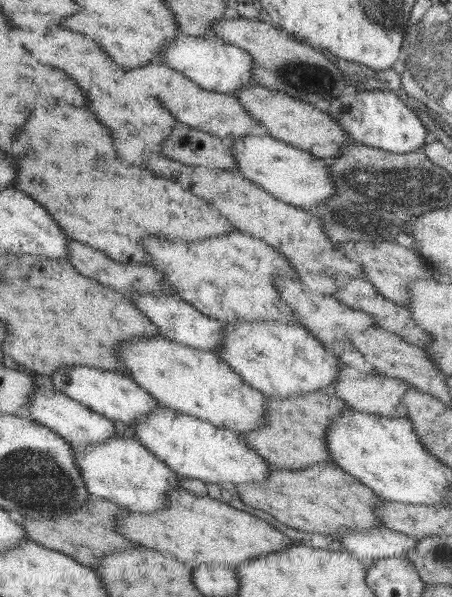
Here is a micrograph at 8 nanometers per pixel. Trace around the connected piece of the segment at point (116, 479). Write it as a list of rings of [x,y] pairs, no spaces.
[[[111,437],[102,443],[74,447],[74,451],[90,495],[106,498],[131,511],[152,513],[164,509],[169,503],[167,493],[180,488],[180,476],[136,437]]]

